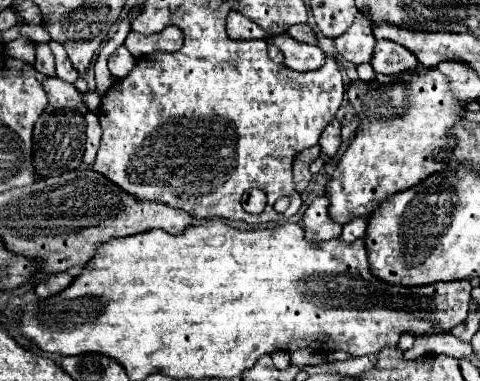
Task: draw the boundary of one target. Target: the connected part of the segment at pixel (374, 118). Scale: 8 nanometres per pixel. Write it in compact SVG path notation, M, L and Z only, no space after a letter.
M422 66L418 72L404 72L396 76L378 74L376 80L370 84L350 84L348 100L360 116L360 126L354 134L354 140L342 154L334 176L326 184L326 196L330 200L328 212L338 224L346 224L356 216L370 218L372 212L396 192L404 192L416 186L420 180L426 180L428 176L446 170L446 162L432 160L432 152L444 148L444 154L448 154L448 150L456 144L456 138L450 138L448 130L454 126L456 120L460 120L458 110L464 108L462 102L452 96L446 76L438 70L426 70Z

